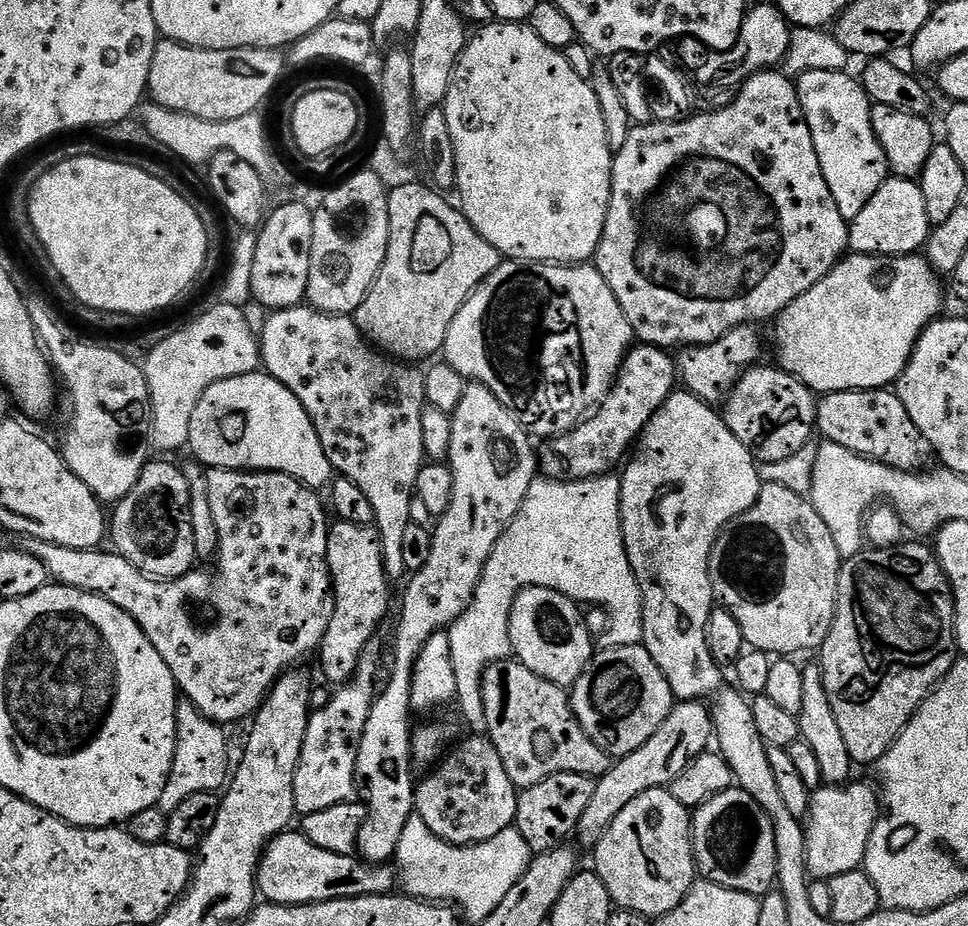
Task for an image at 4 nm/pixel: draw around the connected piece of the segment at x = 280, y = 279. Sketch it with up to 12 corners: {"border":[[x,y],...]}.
{"border":[[273,207],[259,229],[250,296],[305,303],[314,212]]}

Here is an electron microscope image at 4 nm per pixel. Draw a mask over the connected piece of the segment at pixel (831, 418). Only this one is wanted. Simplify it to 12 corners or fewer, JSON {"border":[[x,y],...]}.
{"border":[[888,388],[819,397],[815,431],[903,472],[930,442]]}

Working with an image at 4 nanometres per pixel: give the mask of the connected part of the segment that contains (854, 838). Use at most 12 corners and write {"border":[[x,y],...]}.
{"border":[[856,783],[812,792],[808,871],[830,881],[863,865],[882,796]]}

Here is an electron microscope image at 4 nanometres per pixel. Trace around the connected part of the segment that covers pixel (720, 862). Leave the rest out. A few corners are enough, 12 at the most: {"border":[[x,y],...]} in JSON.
{"border":[[738,786],[691,813],[707,883],[776,884],[774,822]]}

